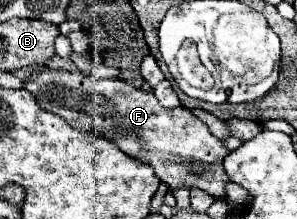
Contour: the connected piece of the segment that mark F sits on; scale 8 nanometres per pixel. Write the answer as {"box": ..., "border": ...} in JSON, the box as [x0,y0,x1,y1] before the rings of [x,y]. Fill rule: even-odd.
{"box":[24,67,230,201],"border":[[[50,67],[34,69],[32,75],[26,79],[24,89],[34,95],[34,99],[38,101],[38,105],[44,111],[60,115],[74,129],[80,129],[80,131],[94,129],[100,135],[104,135],[108,141],[116,143],[126,155],[150,163],[154,167],[154,171],[158,173],[158,179],[162,183],[166,183],[170,189],[198,187],[198,189],[210,193],[214,199],[226,201],[226,187],[224,185],[230,183],[230,179],[226,177],[222,163],[230,151],[226,149],[226,143],[216,139],[208,131],[208,127],[198,117],[194,117],[194,113],[190,109],[186,109],[186,107],[166,109],[158,103],[158,99],[154,97],[152,91],[136,89],[122,79],[112,79],[112,77],[102,79],[96,75],[86,75],[82,71],[58,71],[58,69],[50,69]]]}

